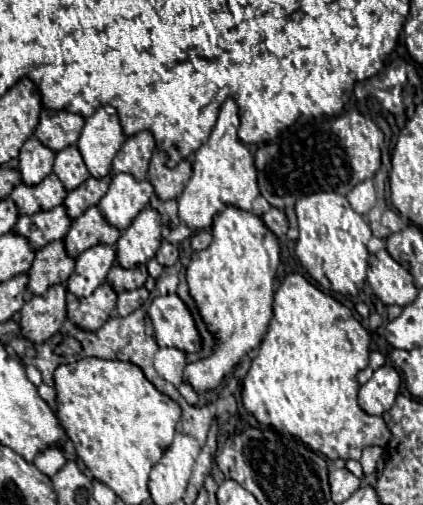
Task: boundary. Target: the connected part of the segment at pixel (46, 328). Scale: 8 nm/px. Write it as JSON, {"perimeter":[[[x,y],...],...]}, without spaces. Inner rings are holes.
{"perimeter":[[[56,284],[42,296],[30,296],[20,310],[22,334],[30,342],[46,342],[58,334],[68,318],[66,312],[66,286]]]}

